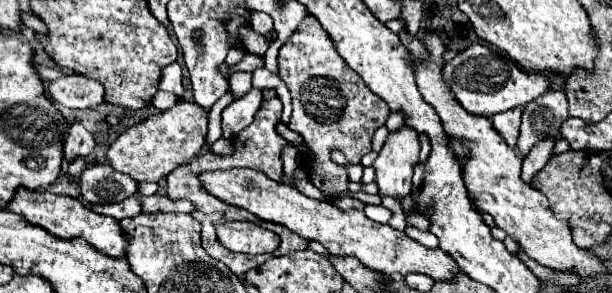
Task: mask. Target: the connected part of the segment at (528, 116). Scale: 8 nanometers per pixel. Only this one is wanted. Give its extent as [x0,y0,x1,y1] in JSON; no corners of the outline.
[517,91,567,157]

